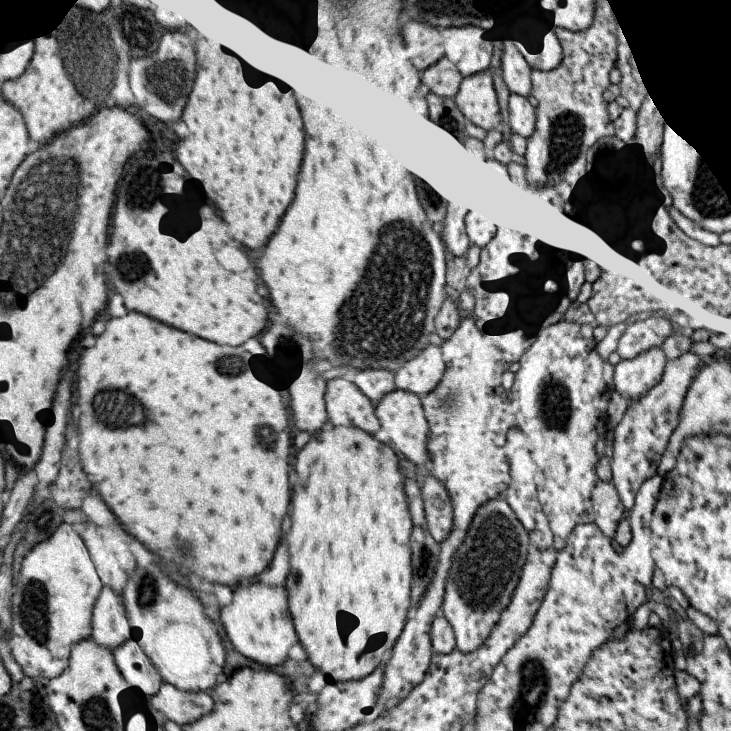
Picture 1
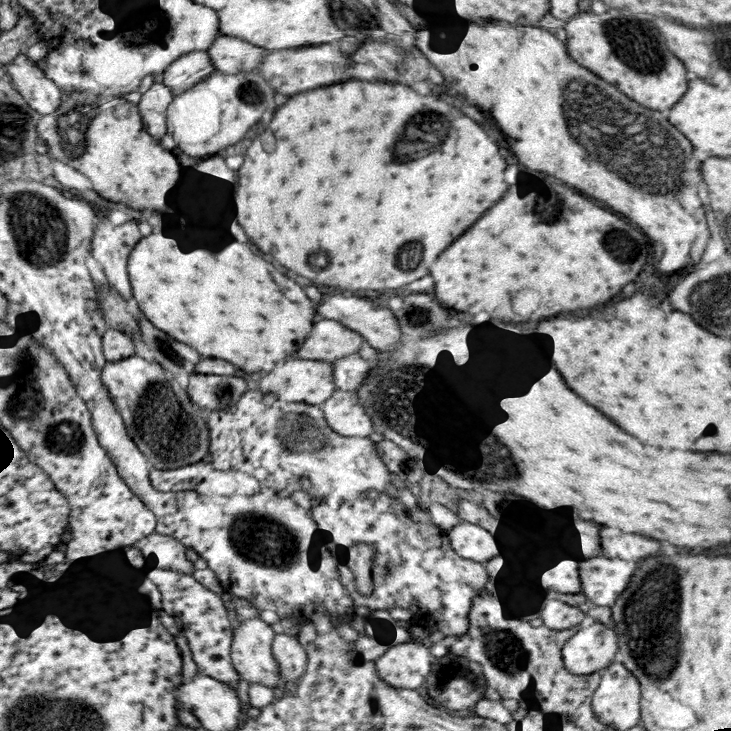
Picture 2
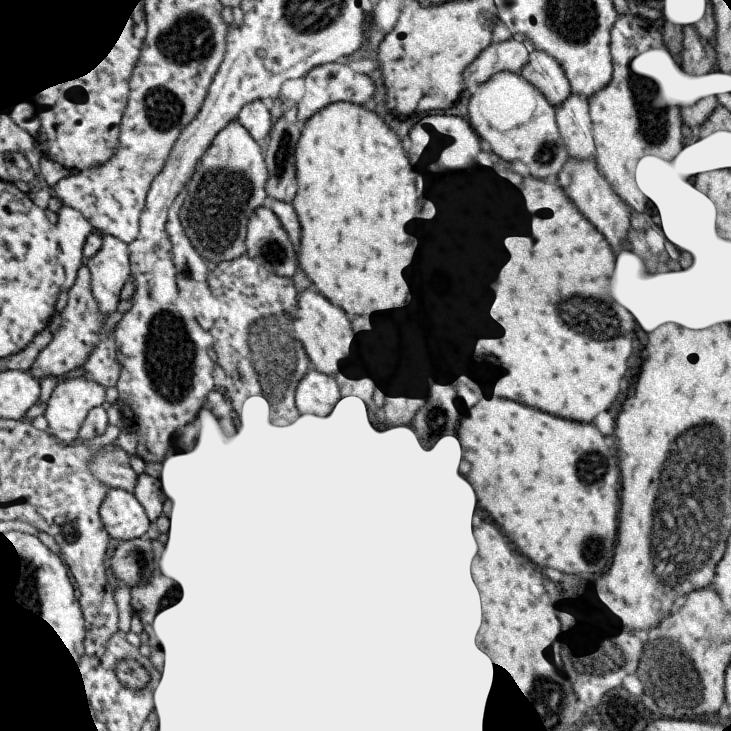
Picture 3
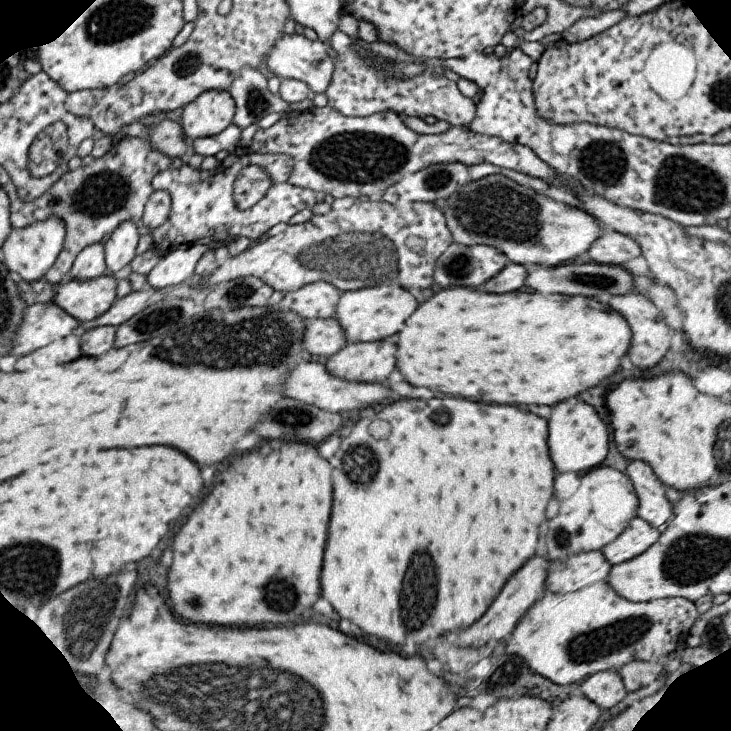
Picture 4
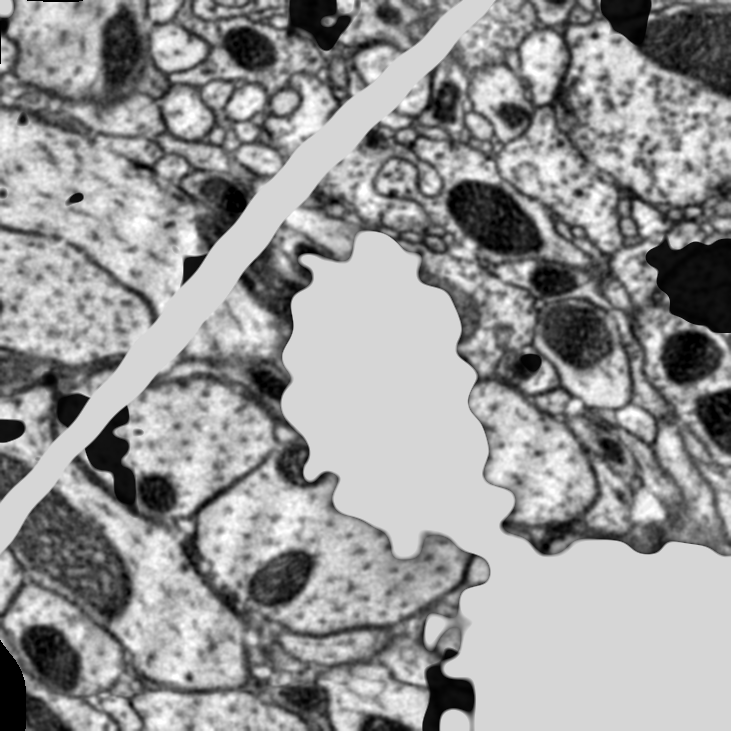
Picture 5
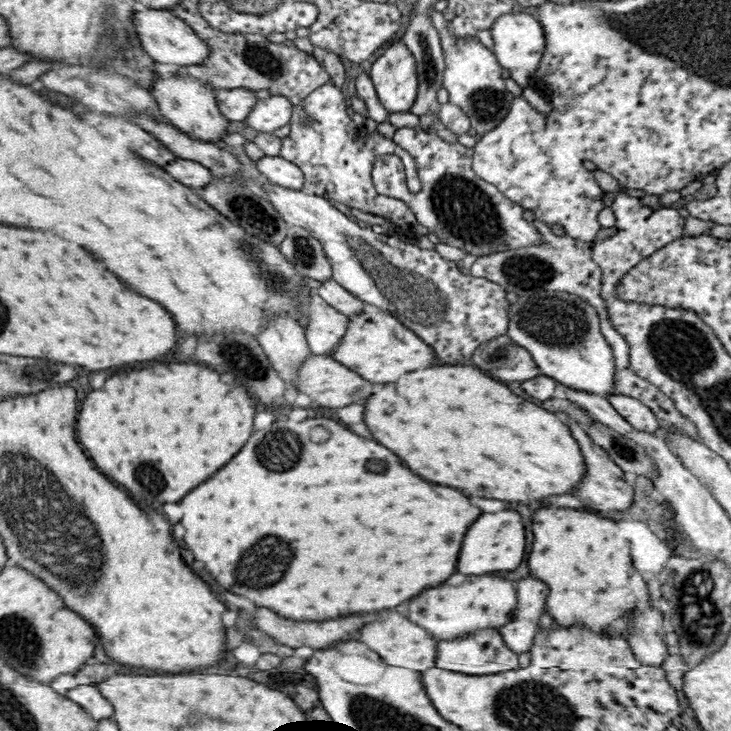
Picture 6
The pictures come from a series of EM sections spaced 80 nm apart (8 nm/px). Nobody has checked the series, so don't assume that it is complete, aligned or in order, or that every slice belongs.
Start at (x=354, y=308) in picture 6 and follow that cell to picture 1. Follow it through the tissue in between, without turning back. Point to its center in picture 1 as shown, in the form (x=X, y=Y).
(x=419, y=374)

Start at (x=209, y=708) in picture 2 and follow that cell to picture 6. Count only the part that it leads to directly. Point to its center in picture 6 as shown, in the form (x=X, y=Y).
(x=517, y=44)

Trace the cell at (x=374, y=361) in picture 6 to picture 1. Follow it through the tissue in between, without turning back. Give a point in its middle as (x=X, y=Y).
(x=398, y=411)

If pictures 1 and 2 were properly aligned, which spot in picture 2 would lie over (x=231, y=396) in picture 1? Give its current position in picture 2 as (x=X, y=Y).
(x=375, y=242)

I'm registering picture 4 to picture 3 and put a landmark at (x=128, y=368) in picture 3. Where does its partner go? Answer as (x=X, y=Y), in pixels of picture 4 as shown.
(x=349, y=116)

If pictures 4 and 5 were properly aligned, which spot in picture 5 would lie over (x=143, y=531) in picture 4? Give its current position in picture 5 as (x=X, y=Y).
(x=75, y=347)

